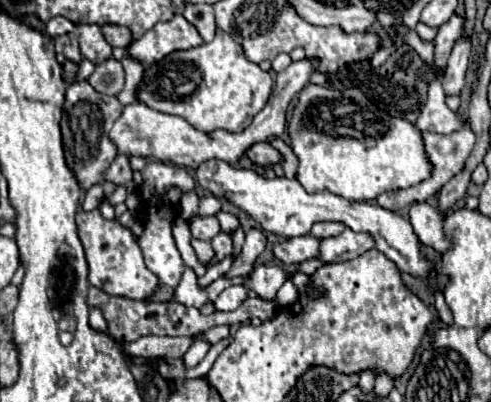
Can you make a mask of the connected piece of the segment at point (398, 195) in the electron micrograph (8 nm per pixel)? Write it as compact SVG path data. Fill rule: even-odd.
M465 121L459 131L449 133L449 135L423 133L423 141L425 141L427 155L429 155L429 159L431 159L431 163L433 163L433 175L431 175L427 181L423 181L423 183L419 183L419 185L415 185L415 187L381 193L381 195L377 197L377 203L379 203L381 207L391 209L391 211L397 211L397 209L403 209L403 207L411 205L411 201L427 201L429 197L433 197L453 175L457 175L457 173L463 169L463 165L465 165L465 161L467 161L467 157L469 157L469 153L471 153L471 149L473 149L473 145L475 145L475 135L473 135L473 131L471 131L471 127L469 127L469 121Z

